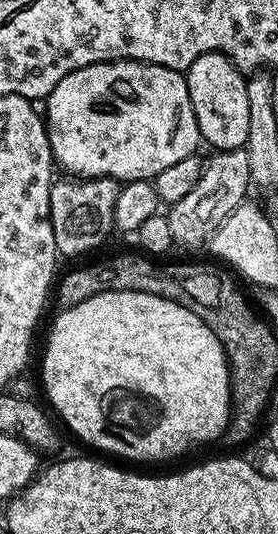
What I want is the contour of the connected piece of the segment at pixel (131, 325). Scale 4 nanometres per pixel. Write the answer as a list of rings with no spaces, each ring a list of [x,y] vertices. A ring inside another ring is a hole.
[[[116,287],[108,293],[93,295],[93,299],[85,299],[85,303],[77,303],[77,307],[59,311],[51,325],[47,346],[43,349],[43,389],[47,392],[52,407],[59,412],[58,420],[63,420],[85,444],[92,445],[103,453],[124,457],[127,461],[167,461],[170,457],[179,457],[182,453],[205,444],[206,441],[218,442],[227,430],[227,422],[231,420],[231,371],[227,368],[227,353],[217,335],[199,318],[194,309],[185,307],[158,291],[144,291],[139,287]]]

